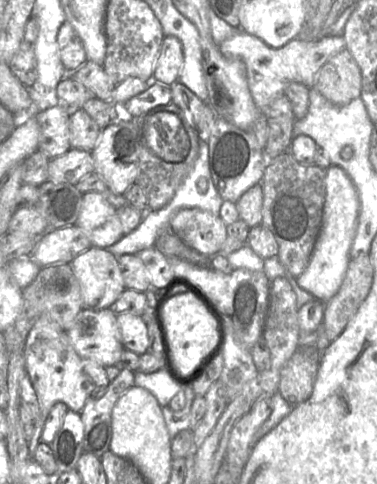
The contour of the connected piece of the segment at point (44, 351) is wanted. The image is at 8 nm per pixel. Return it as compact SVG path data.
M41 316L31 329L25 345L25 368L39 399L41 414L35 423L34 444L40 436L52 406L62 402L77 413L89 398L97 398L110 380L105 366L80 357L73 349L67 332L49 316Z

